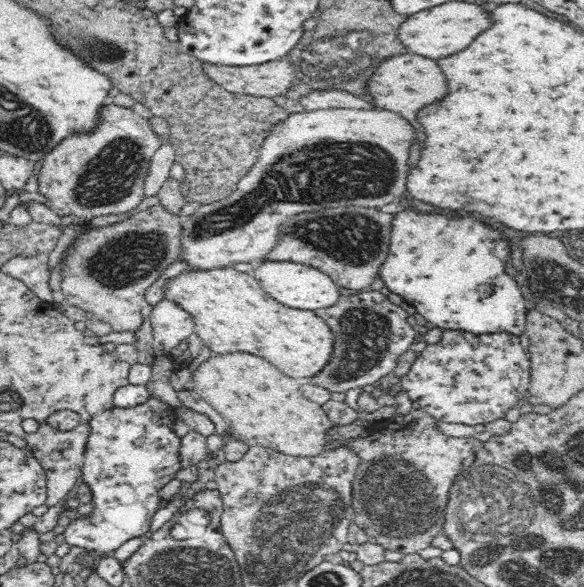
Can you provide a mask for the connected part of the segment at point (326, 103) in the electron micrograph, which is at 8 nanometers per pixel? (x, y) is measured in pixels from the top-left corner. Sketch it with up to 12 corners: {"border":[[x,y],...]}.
{"border":[[313,90],[301,96],[305,110],[373,108],[363,96],[342,90]]}

